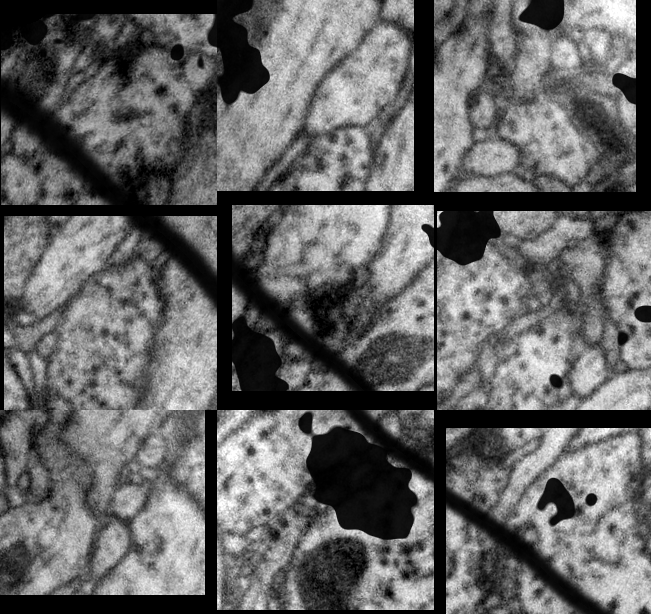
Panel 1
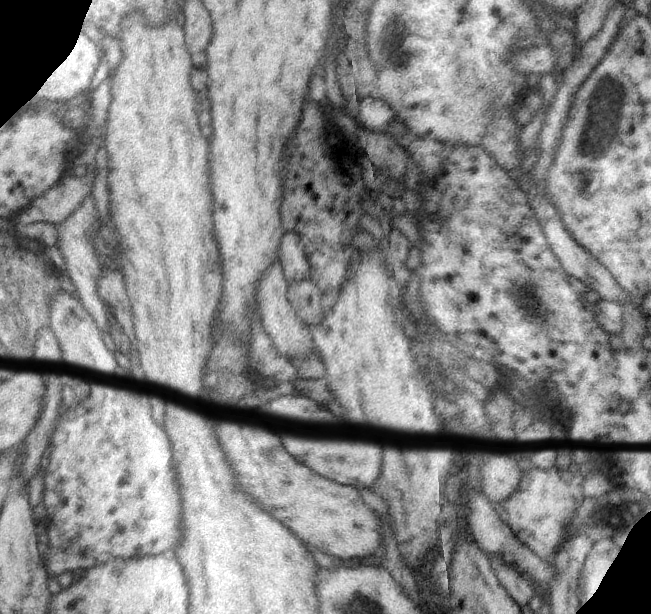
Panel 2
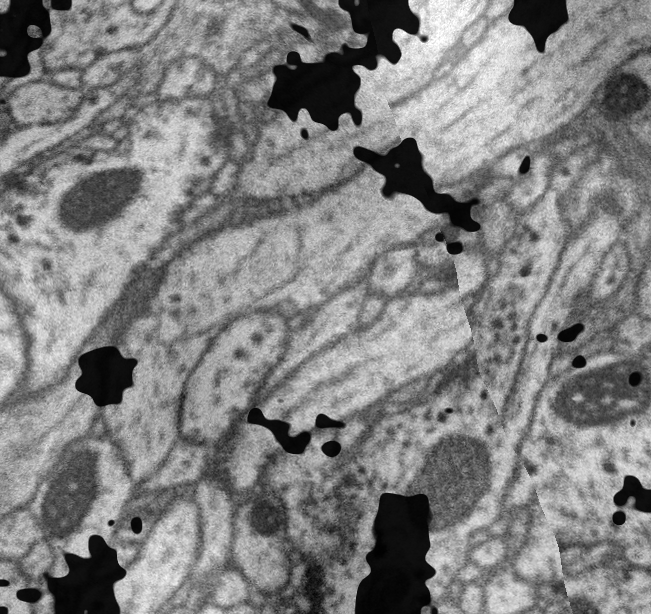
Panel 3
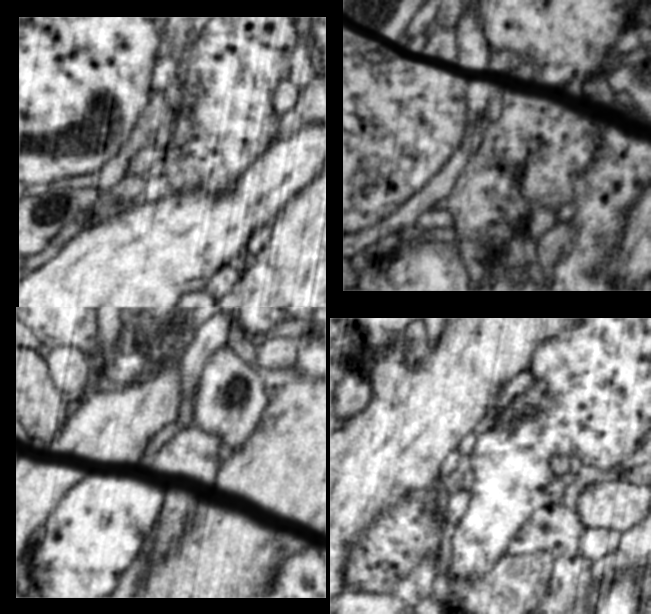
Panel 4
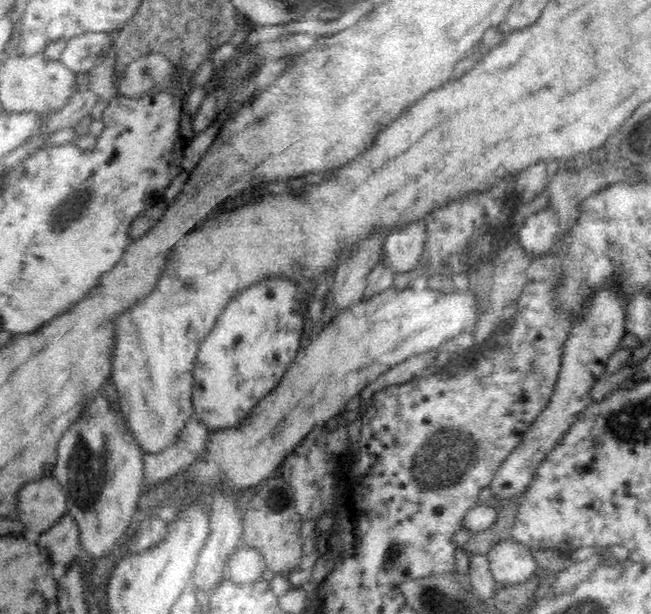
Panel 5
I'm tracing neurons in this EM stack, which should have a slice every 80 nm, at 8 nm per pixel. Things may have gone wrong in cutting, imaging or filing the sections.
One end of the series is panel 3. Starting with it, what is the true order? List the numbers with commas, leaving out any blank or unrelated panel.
3, 5, 2, 4, 1

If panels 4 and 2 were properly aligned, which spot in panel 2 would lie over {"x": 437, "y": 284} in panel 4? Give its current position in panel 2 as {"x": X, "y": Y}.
{"x": 467, "y": 122}

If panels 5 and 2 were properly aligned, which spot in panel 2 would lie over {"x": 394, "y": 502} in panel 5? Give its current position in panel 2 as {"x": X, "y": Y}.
{"x": 550, "y": 363}

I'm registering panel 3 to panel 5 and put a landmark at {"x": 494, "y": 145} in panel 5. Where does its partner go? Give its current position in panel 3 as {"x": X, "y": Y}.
{"x": 476, "y": 132}

